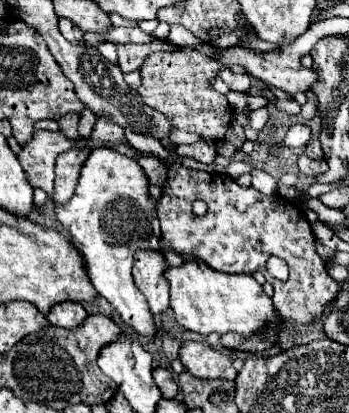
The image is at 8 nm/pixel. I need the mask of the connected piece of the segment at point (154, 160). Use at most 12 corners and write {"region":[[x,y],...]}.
{"region":[[157,157],[137,159],[151,184],[163,186],[168,168]]}

